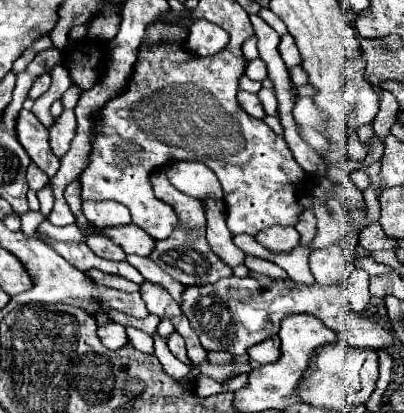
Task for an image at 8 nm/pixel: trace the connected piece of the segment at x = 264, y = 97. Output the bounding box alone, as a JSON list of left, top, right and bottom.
[258,88,278,116]

